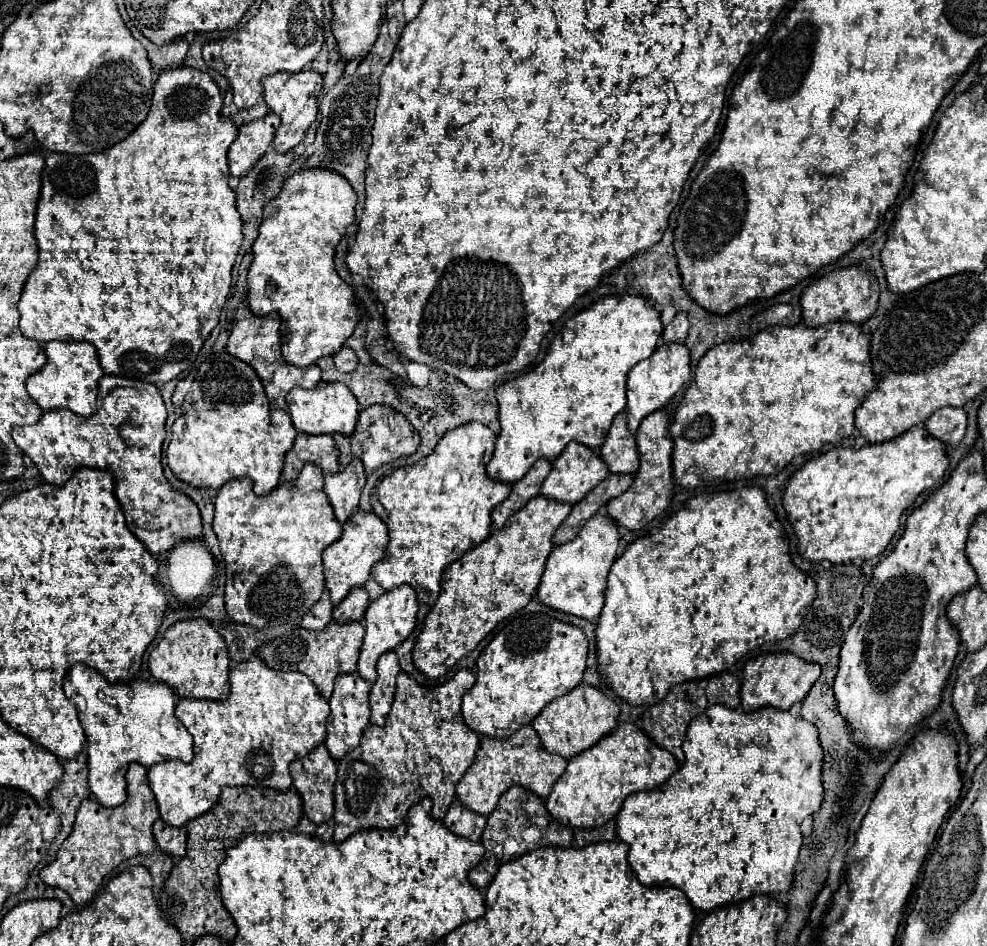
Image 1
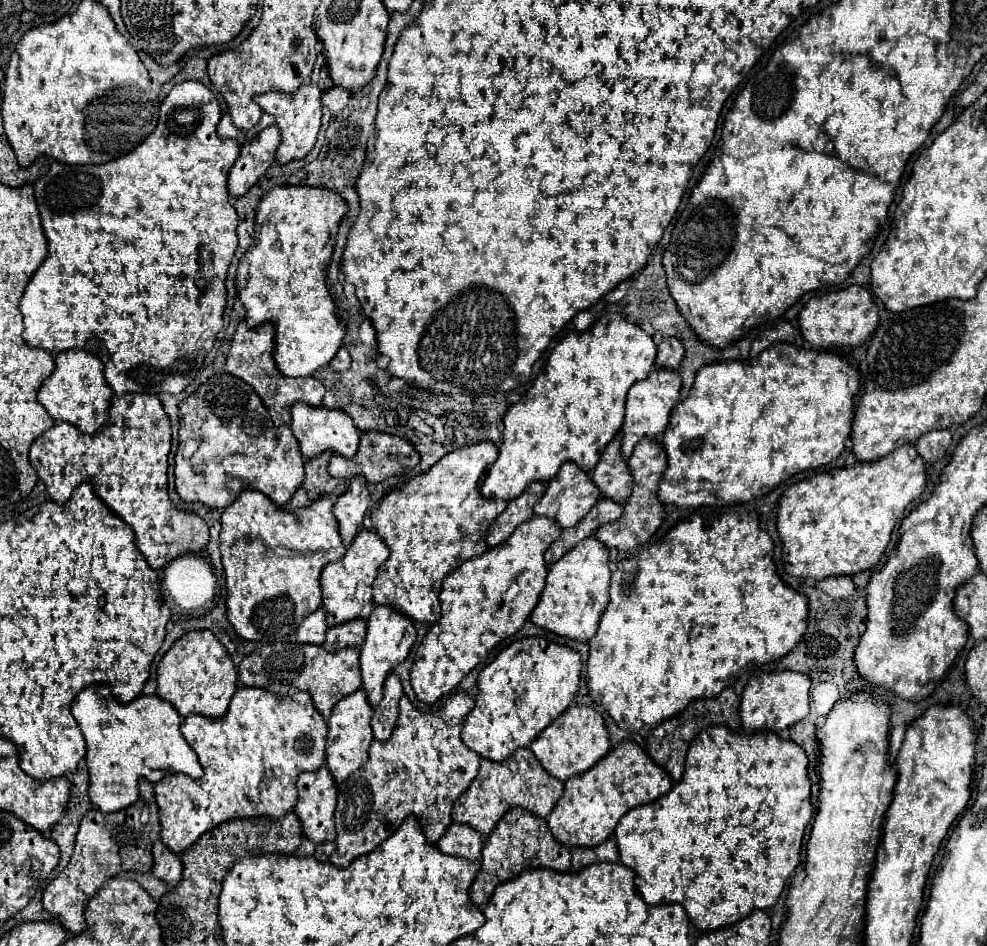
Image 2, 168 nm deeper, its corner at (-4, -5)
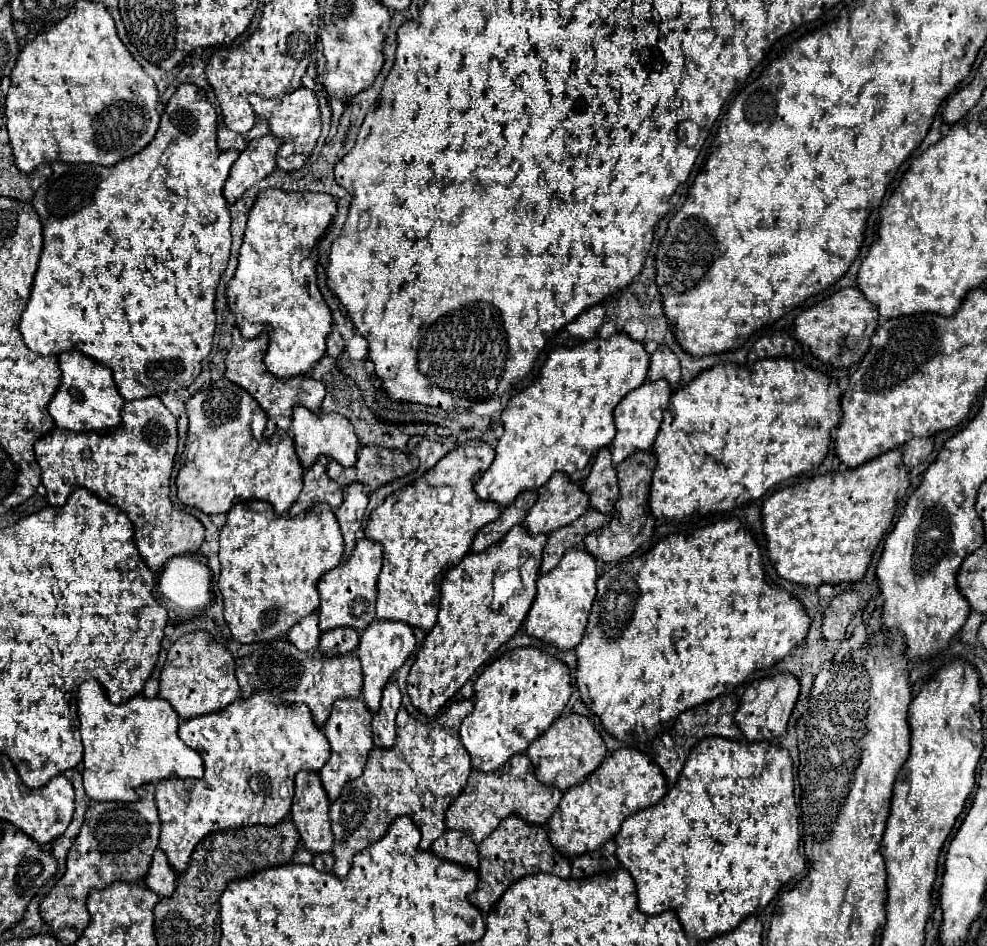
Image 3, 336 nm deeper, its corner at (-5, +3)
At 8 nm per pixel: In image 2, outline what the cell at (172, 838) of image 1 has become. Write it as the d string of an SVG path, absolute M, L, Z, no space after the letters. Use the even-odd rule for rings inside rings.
M161 840L153 844L153 856L155 856L155 864L153 864L155 876L165 880L169 886L175 886L181 880L181 872L183 872L181 856L169 850Z

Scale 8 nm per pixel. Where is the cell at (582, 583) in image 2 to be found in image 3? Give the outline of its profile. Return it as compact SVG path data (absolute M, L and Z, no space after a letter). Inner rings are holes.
M568 550L560 564L548 574L536 580L538 594L524 622L524 632L532 638L544 640L558 650L572 650L582 640L588 614L596 596L596 562L586 554L586 550Z

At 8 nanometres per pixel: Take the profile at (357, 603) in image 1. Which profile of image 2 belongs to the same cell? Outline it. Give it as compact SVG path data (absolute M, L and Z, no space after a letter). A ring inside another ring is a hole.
M355 618L351 622L329 628L323 646L327 650L339 650L339 648L345 648L345 646L361 646L365 632L367 632L367 620Z

